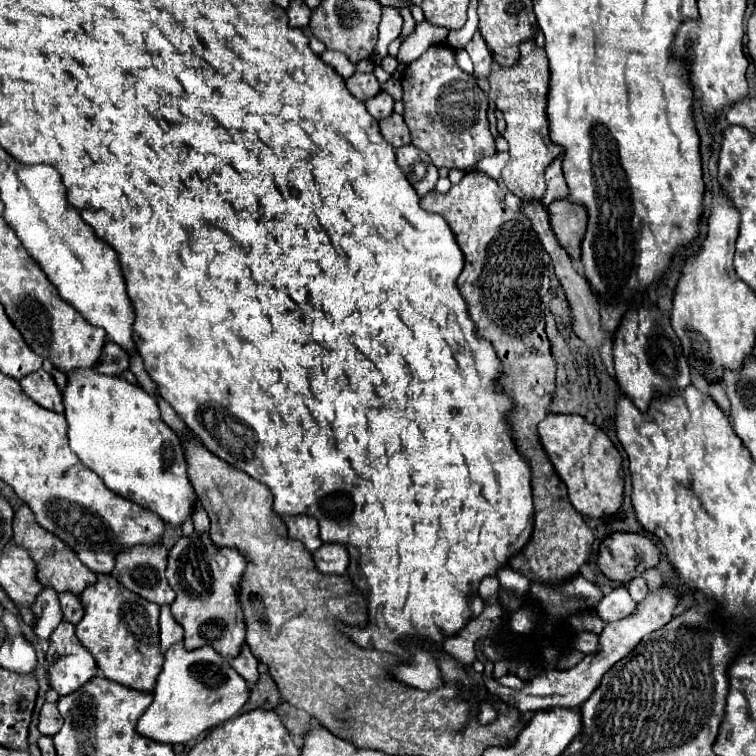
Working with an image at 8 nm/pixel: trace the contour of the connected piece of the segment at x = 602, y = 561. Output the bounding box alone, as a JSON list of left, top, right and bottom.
[598,532,660,584]

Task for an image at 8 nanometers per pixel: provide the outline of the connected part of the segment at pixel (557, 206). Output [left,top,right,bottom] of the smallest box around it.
[548,198,586,260]

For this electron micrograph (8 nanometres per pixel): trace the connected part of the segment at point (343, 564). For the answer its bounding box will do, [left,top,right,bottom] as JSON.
[314,544,350,574]

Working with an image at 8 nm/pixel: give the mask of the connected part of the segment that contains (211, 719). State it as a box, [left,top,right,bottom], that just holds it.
[136,642,248,744]

